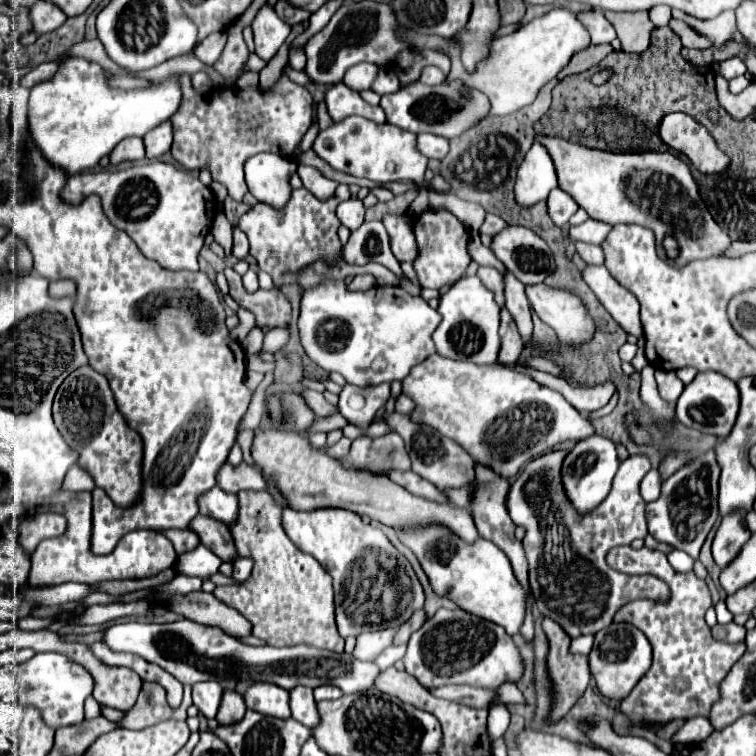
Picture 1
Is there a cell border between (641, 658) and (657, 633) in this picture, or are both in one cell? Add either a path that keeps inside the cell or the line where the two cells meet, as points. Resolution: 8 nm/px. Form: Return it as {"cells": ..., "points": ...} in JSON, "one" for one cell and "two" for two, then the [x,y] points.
{"cells":"two","points":[[614,623],[626,622],[640,628],[641,632],[649,639],[652,649],[652,664],[649,671],[637,682],[633,691],[618,703]]}

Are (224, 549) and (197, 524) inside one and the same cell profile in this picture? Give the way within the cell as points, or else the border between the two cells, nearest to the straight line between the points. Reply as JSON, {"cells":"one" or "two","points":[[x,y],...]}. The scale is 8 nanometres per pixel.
{"cells":"one","points":[[214,535]]}

